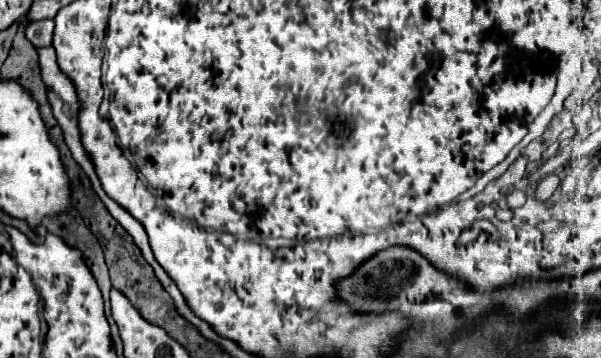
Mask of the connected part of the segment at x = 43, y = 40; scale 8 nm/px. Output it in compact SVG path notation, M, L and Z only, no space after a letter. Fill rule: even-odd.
M54 20L29 22L25 28L25 36L35 48L47 47L52 44Z

